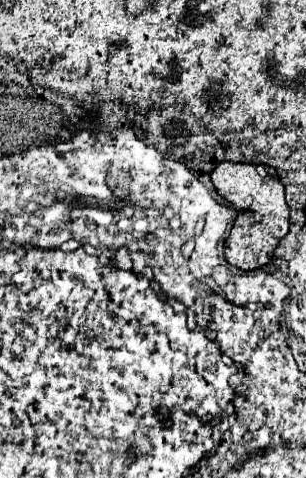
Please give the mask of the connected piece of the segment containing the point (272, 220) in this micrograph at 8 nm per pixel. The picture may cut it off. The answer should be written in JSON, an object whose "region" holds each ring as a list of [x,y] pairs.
{"region":[[[224,161],[212,171],[212,183],[216,191],[232,203],[236,209],[244,209],[238,213],[234,227],[226,239],[226,261],[242,271],[254,271],[264,267],[270,259],[278,241],[288,233],[290,217],[288,205],[284,201],[284,185],[278,181],[272,167],[266,167],[266,177],[260,175],[258,165],[252,163],[232,163]]]}

